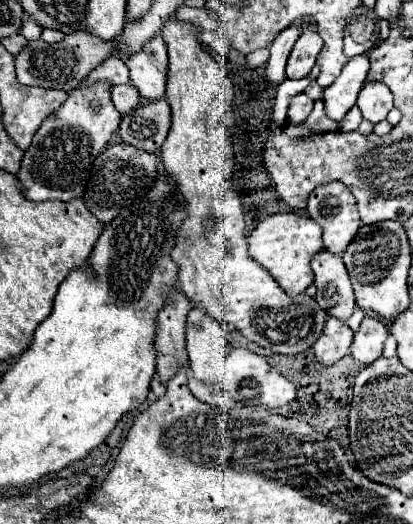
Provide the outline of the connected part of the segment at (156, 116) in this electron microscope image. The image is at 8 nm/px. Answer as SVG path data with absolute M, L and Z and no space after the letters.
M157 100L121 116L119 136L125 144L145 152L157 152L169 132L171 108L167 100Z

